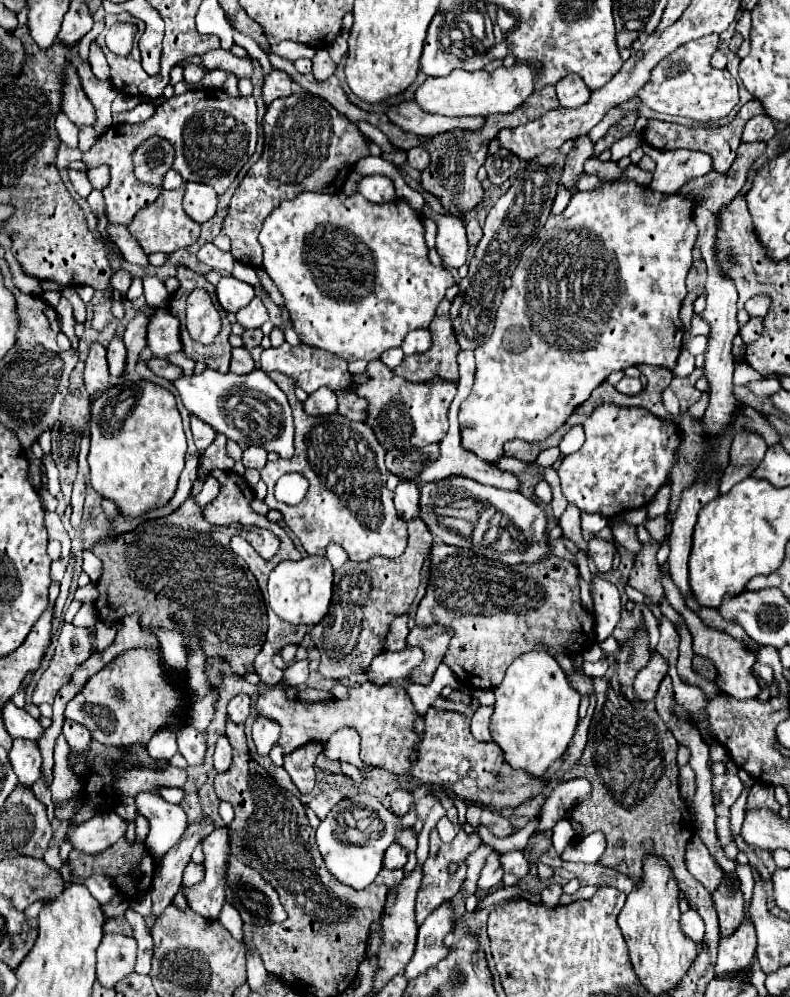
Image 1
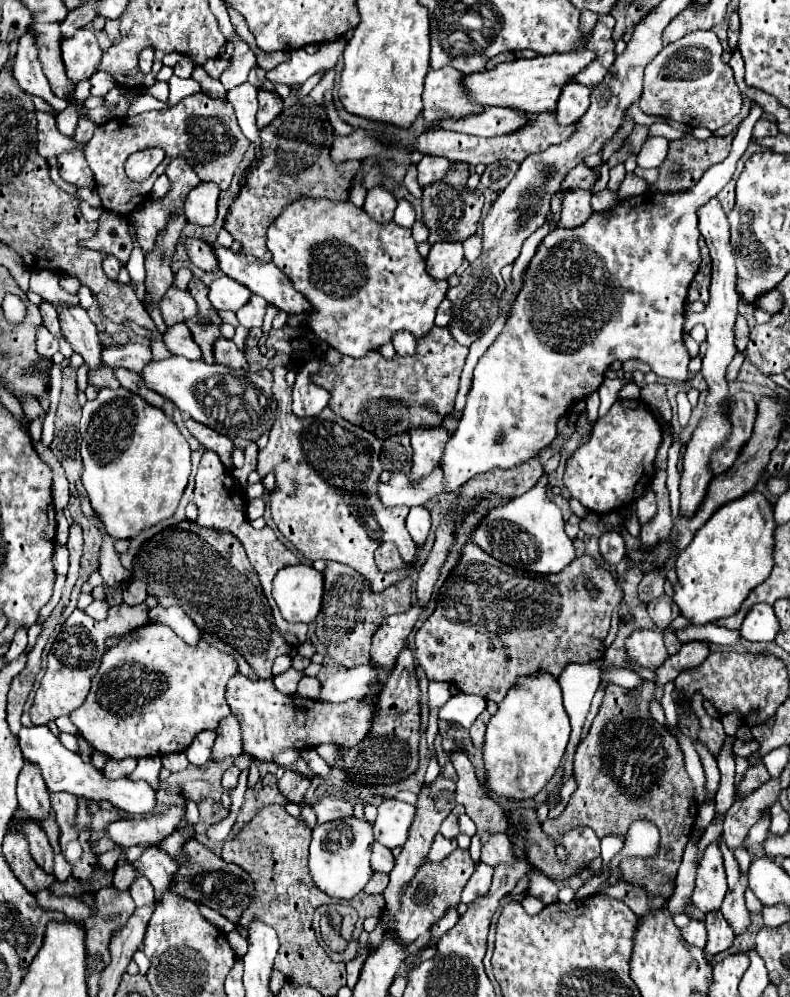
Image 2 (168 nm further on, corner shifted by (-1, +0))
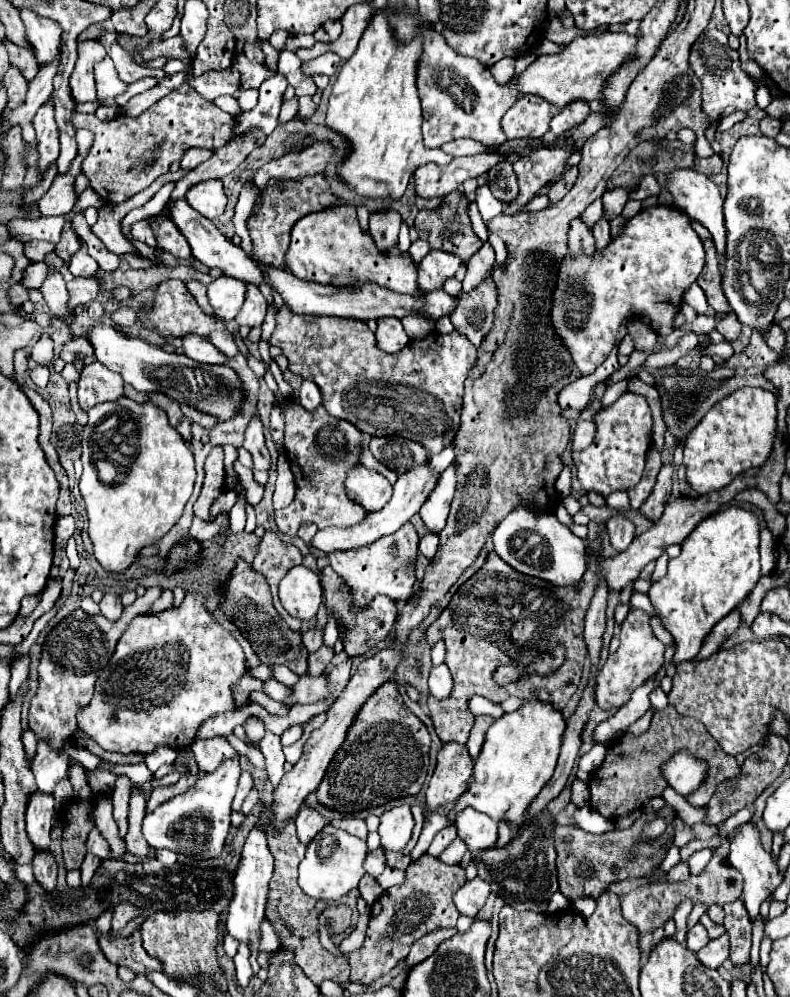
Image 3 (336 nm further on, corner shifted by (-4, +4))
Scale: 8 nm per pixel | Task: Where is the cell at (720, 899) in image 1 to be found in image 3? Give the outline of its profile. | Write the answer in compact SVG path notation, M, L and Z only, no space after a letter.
M724 933L722 937L712 939L702 951L696 953L696 957L708 969L718 969L728 959L726 957L726 949L728 949L728 941L726 941L726 933Z

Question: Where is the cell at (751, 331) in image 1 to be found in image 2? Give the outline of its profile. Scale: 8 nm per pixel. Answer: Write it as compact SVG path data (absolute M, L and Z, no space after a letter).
M737 317L737 329L735 329L735 345L737 345L737 349L739 351L745 351L745 347L747 347L747 343L749 343L749 327L747 327L747 321L745 321L745 317Z

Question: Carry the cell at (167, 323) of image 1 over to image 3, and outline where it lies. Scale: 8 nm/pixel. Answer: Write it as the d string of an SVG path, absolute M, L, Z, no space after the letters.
M186 335L184 341L184 355L192 357L198 363L206 365L224 365L226 355L222 355L208 339L202 339L198 335Z

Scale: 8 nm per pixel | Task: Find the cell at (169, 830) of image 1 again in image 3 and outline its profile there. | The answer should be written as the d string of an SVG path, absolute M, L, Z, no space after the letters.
M38 741L38 753L32 763L32 773L38 781L40 793L52 793L54 785L60 779L68 777L68 767L70 757L62 749L52 751L44 741Z

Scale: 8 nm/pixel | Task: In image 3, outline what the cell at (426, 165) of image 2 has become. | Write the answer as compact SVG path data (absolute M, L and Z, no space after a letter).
M484 153L484 155L474 155L474 157L456 157L450 165L440 167L436 163L426 163L414 173L414 183L416 183L416 193L418 197L432 199L432 197L444 197L460 185L470 179L488 173L494 165L506 161L508 157L500 157L496 153Z

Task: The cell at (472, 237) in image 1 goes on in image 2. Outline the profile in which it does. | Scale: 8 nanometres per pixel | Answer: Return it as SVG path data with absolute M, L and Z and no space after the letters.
M477 233L471 235L471 237L467 237L463 241L463 249L465 249L465 259L467 261L473 261L473 257L481 253L481 237Z

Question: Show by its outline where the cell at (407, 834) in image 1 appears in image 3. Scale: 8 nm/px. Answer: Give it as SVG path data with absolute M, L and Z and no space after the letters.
M400 805L386 811L380 817L380 827L378 827L382 847L388 851L402 851L412 839L412 829L414 829L414 819L410 813L410 805Z

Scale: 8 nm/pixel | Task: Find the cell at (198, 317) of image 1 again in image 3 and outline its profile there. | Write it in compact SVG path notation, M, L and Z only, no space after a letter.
M168 279L162 281L156 291L154 291L154 299L152 305L150 303L142 303L142 309L138 311L138 319L142 323L142 327L156 331L158 335L162 335L164 339L168 337L186 337L186 335L200 335L206 337L212 345L216 345L218 351L222 351L226 357L234 357L234 353L238 351L236 343L234 343L234 335L226 329L226 325L222 321L218 321L216 317L206 315L198 303L194 301L194 297L190 297L190 291L186 289L186 285L178 279Z

